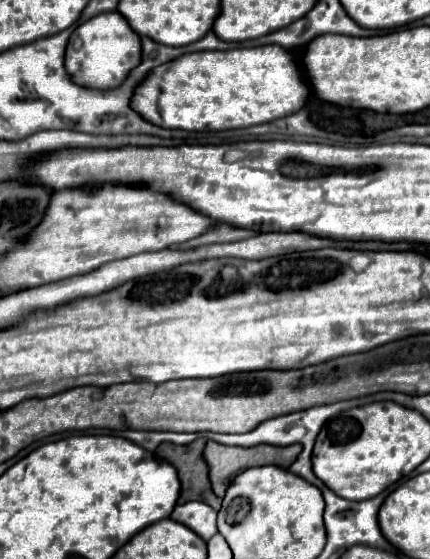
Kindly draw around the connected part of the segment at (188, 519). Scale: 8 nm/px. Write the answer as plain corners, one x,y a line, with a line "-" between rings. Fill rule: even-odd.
188,501
184,505
176,505
170,517
174,521
190,527
204,541
208,541
212,535
216,535
216,511
202,501

